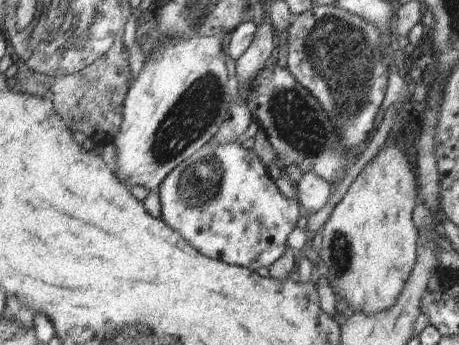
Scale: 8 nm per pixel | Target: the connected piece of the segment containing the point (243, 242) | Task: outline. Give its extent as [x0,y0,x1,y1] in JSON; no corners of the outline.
[157,139,304,272]

